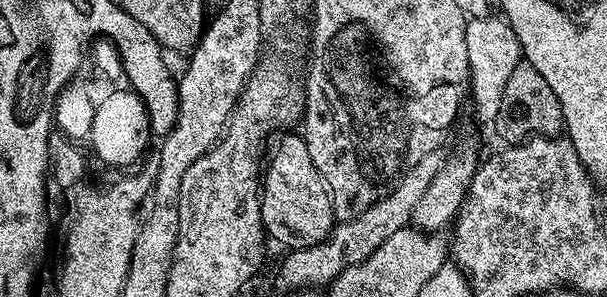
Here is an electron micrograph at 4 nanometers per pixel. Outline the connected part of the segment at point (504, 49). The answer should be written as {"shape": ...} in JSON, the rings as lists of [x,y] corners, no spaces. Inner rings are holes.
{"shape":[[[501,16],[468,19],[465,35],[469,65],[467,94],[471,100],[473,97],[473,114],[479,121],[493,124],[499,116],[499,100],[503,100],[503,88],[507,85],[507,79],[523,60],[519,36],[515,36],[511,24]]]}

